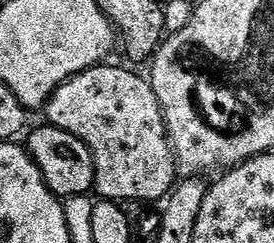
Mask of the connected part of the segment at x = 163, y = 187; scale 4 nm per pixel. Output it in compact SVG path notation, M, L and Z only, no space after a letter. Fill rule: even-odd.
M101 64L67 78L48 100L47 125L78 136L90 148L96 169L95 193L101 199L117 204L124 202L156 202L167 199L178 178L178 167L164 127L164 113L154 96L151 81L139 78L132 70Z

